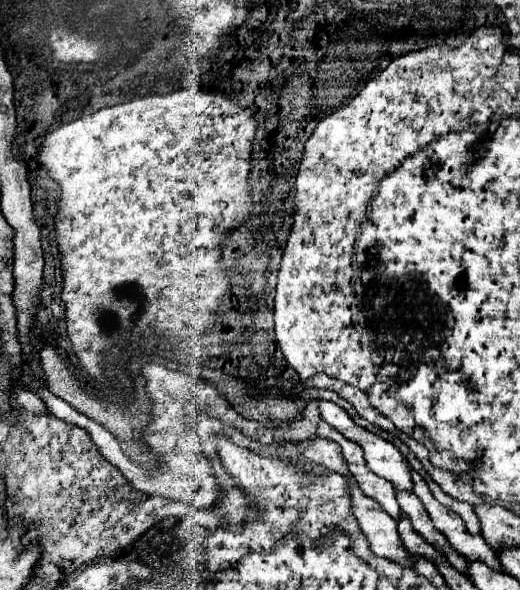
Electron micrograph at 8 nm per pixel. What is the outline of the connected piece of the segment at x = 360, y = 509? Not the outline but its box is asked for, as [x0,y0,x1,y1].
[348,481,418,567]

